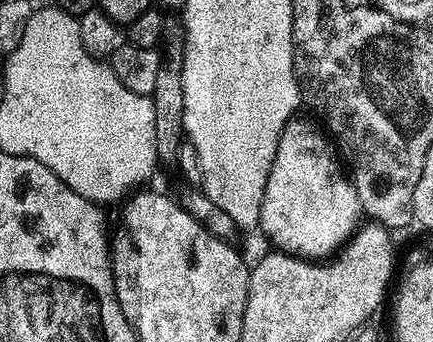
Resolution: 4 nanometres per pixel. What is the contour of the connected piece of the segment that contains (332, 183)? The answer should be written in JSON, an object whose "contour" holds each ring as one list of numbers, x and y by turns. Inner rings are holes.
{"contour":[[300,119,289,120,280,135,276,157,270,166,266,182,266,194,262,198,259,231,268,235,273,249,289,256,299,256,316,262,321,258,331,257,343,249,357,231,362,213,356,187,346,175,333,141,323,131,320,133,310,121]]}

